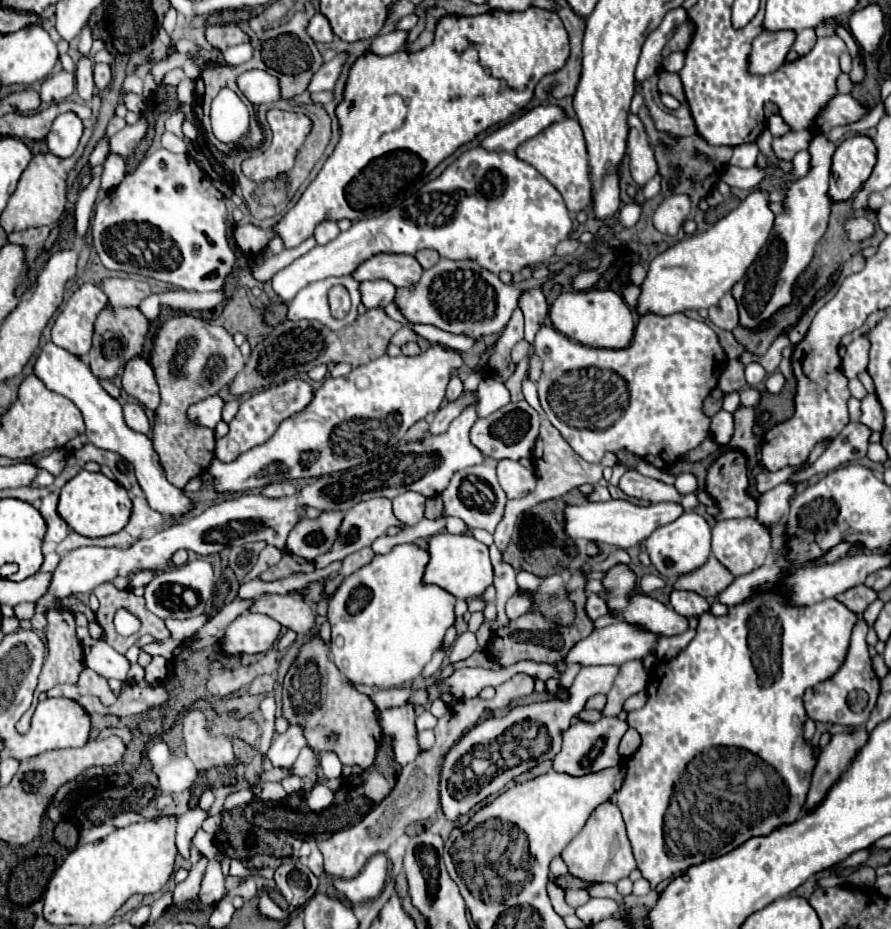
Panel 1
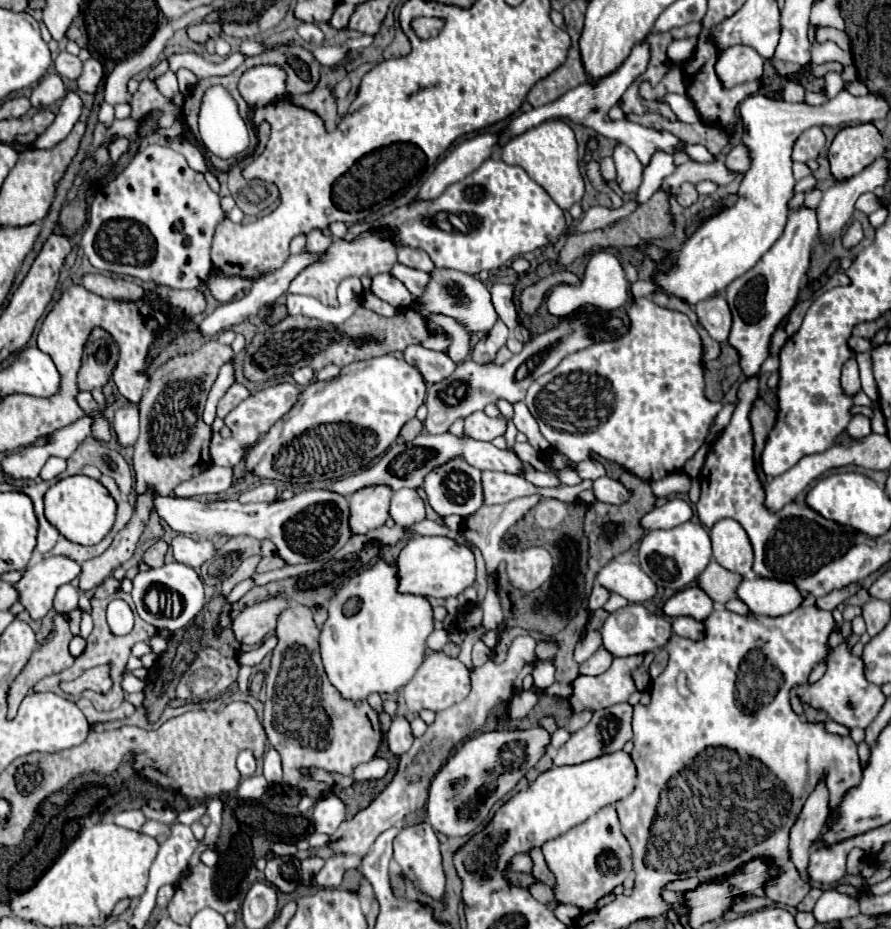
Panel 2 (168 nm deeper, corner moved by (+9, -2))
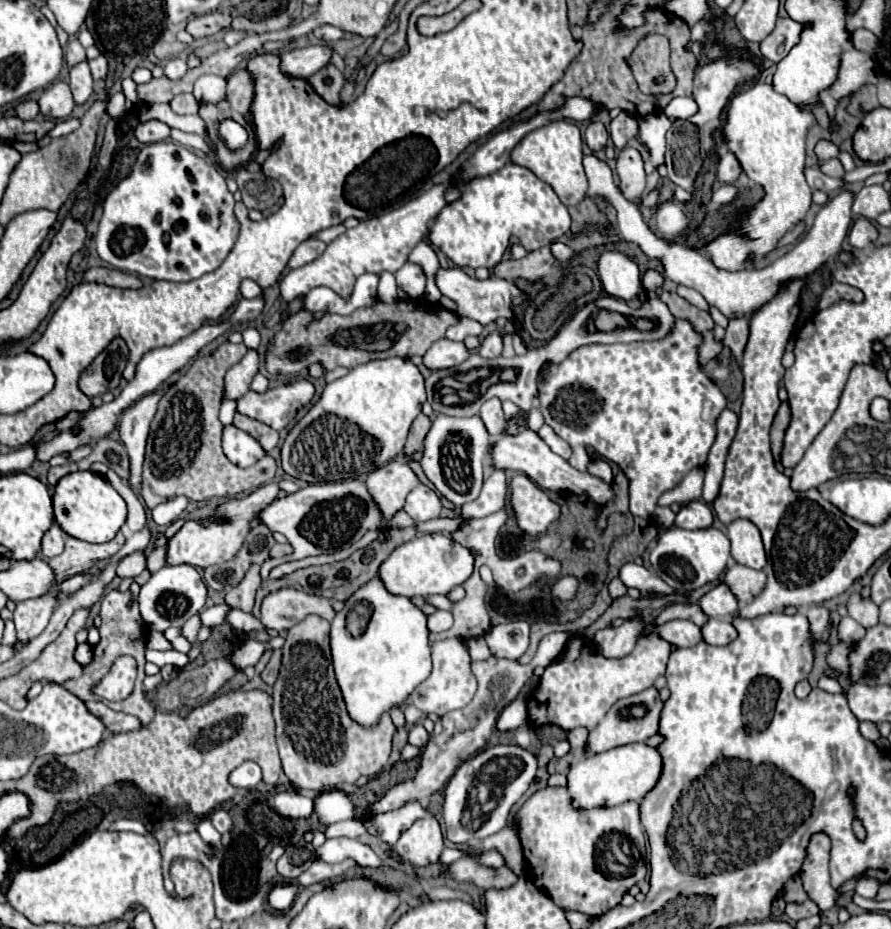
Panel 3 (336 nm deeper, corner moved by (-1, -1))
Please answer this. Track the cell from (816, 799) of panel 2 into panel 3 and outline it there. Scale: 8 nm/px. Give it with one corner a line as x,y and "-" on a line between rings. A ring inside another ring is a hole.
814,834
808,846
806,862
800,870
800,878
808,898
816,902
822,912
830,910
836,904
836,890
830,886
828,876
828,854
830,838
826,838
826,834

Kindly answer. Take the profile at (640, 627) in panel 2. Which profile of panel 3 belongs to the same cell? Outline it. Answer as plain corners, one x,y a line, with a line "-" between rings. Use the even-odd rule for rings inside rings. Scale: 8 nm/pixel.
670,620
664,626
658,626
654,630
648,622
644,634
650,634
650,632
658,632
660,638
664,638
666,642
670,642
672,646
678,646
678,648
690,648
690,646
696,646
702,642
700,626
696,626
690,620

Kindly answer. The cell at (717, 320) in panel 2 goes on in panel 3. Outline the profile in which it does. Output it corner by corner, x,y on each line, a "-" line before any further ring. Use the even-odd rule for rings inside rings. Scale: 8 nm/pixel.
736,318
730,320
728,328
726,328
726,336
724,336
724,346
728,346
736,358
738,364
742,364
742,354
748,342
748,334
750,334
750,326
744,318

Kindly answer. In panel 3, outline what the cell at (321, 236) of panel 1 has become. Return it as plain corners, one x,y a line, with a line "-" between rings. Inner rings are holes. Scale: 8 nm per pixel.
308,238
306,242
302,242
302,244
294,250
294,254
292,254
288,266
290,266
290,268
300,268
300,266
304,266
304,264
316,260
324,250
326,250
326,244
324,244
322,240
318,240
318,238

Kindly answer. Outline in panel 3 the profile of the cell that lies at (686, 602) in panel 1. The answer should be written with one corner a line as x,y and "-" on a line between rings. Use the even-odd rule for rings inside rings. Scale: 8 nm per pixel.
718,584
700,598
700,608
712,618
730,618
738,610
738,600
726,584

